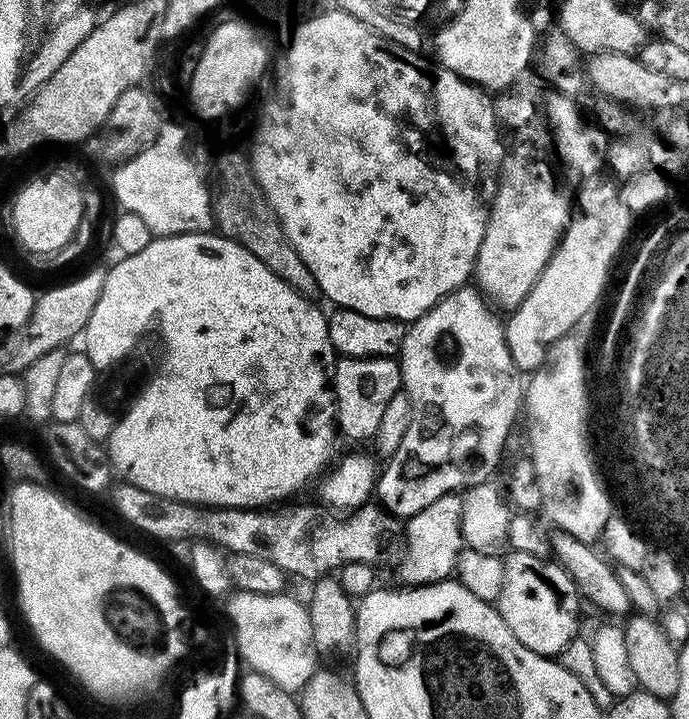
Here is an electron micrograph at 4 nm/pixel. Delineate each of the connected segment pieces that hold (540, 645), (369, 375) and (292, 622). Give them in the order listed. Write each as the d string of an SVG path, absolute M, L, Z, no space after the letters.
M515 550L507 553L504 563L504 581L498 599L498 611L506 626L530 650L540 656L559 657L560 653L578 636L576 611L582 605L581 597L564 569L551 559Z
M349 356L337 359L336 373L331 373L330 384L336 387L334 392L334 424L339 435L348 440L371 441L378 430L378 422L382 422L382 413L386 411L386 402L395 392L401 391L400 365L390 356L371 356L370 358L350 358Z
M237 591L228 604L228 616L236 627L238 656L253 672L261 672L282 690L296 694L318 671L318 653L312 644L312 623L308 609L289 594L268 595Z

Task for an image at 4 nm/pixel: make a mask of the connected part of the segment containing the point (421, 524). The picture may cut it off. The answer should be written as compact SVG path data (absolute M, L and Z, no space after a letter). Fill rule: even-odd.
M453 494L438 498L424 510L406 520L408 541L404 544L404 557L396 568L396 576L404 586L438 584L449 579L456 571L459 554L466 547L462 538L462 499Z

